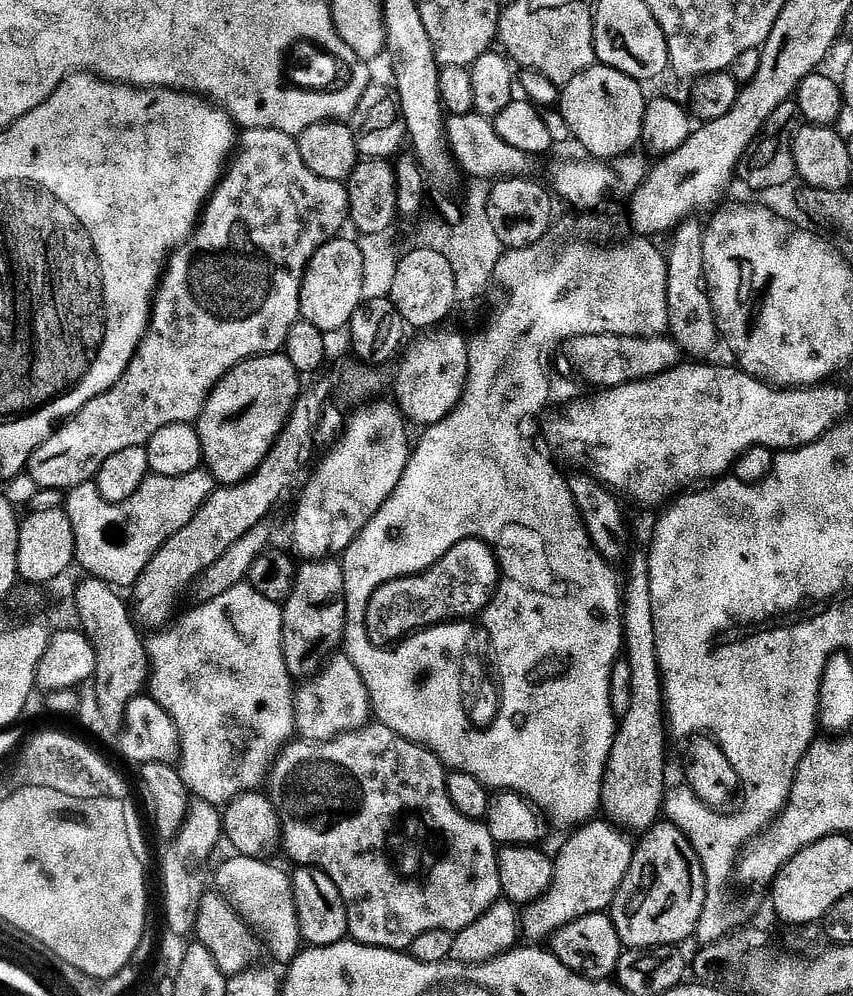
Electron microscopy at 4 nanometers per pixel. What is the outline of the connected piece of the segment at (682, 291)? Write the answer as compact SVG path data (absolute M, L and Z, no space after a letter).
M684 226L675 233L672 249L667 249L668 262L668 332L675 347L689 352L689 357L704 358L708 348L718 344L716 314L708 293L708 279L704 277L704 241L692 229Z

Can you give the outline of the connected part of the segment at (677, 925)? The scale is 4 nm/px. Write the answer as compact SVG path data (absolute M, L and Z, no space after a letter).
M657 822L639 837L640 845L635 845L632 864L628 868L622 886L612 900L610 915L618 930L621 945L628 950L660 950L667 944L680 944L683 940L692 940L696 927L702 918L704 903L708 897L708 879L704 867L686 834L678 830L671 822Z

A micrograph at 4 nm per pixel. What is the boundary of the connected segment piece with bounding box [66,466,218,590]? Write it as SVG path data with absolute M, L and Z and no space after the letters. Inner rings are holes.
M207 467L191 471L186 478L188 488L178 498L178 516L163 516L170 498L172 480L169 476L150 472L123 502L108 503L102 499L94 484L76 487L67 493L66 511L71 518L75 536L75 565L80 566L89 577L106 581L120 590L131 589L138 583L143 569L159 549L174 534L189 527L193 516L217 490L216 479ZM110 526L121 526L126 534L124 542L106 542Z

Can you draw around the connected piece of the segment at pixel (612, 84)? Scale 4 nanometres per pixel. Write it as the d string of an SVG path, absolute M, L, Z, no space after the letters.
M603 66L588 68L563 85L560 116L589 157L612 162L615 156L627 157L641 143L646 95L640 88L643 88L641 81Z

